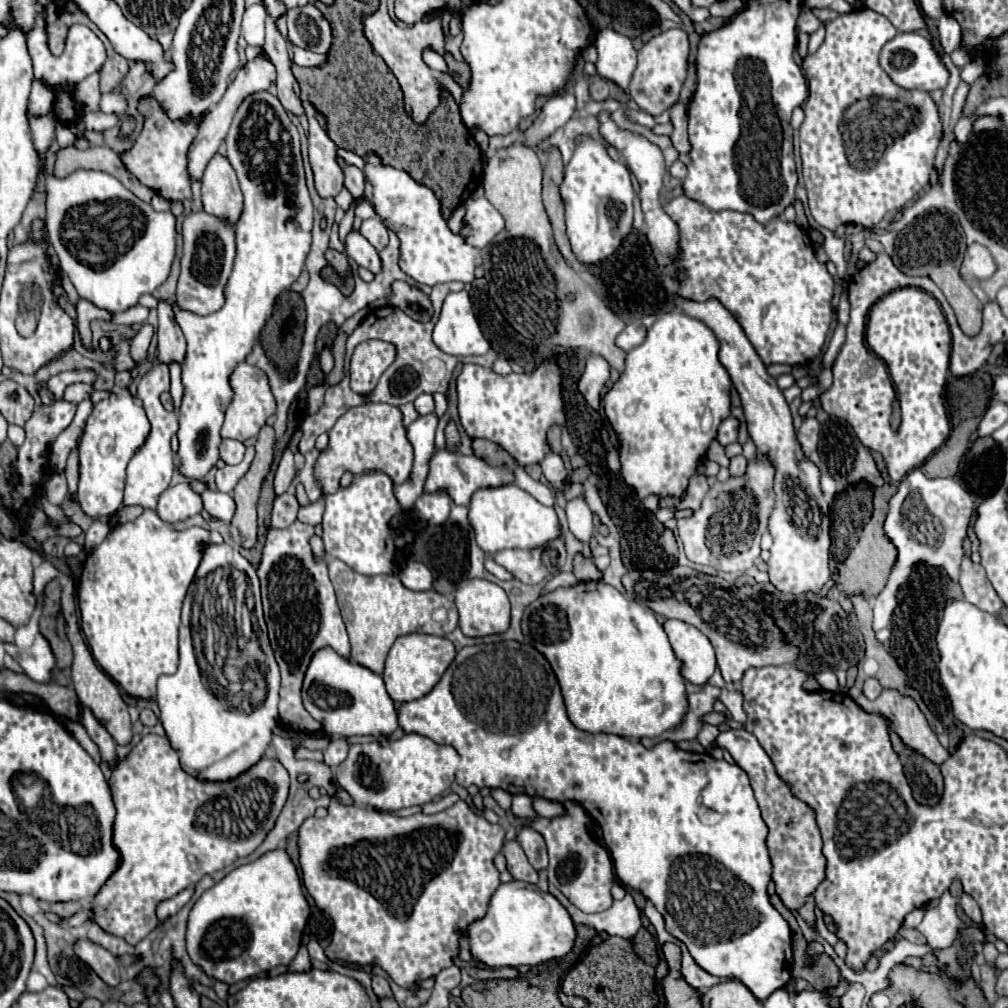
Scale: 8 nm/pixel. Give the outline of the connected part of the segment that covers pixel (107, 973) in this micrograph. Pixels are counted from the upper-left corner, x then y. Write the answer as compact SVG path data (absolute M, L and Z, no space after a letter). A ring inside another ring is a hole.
M81 938L73 944L75 954L85 960L85 964L89 964L109 986L117 986L119 984L119 964L117 958L105 950L103 946L91 942L89 938Z

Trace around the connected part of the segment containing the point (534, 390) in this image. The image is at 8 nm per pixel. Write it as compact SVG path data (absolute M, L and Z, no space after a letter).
M543 362L533 374L497 376L491 368L465 364L463 372L457 378L457 394L459 414L463 420L463 428L469 432L469 436L493 440L501 444L505 450L509 450L519 460L519 468L513 468L517 486L527 490L541 504L553 506L557 502L555 490L551 490L547 484L533 480L523 470L523 466L541 462L541 458L547 452L545 434L549 426L565 422L561 396L561 368L555 362Z

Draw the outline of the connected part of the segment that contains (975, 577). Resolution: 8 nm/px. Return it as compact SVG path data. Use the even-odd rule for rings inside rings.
M963 556L961 560L961 576L959 576L959 584L963 588L963 596L965 600L969 600L971 604L977 604L981 610L985 612L993 612L995 616L999 614L1003 602L997 596L995 588L991 586L985 568L977 562L973 562L969 556Z

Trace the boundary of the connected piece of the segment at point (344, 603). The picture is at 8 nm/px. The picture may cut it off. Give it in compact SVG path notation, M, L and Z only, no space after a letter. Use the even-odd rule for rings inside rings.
M331 558L327 562L329 566L329 578L333 582L335 594L337 594L337 604L341 608L343 622L347 626L347 634L351 638L351 660L373 670L375 674L383 674L385 668L385 658L389 654L389 648L393 642L411 632L425 632L425 634L435 634L435 636L445 636L457 628L457 608L455 604L435 592L413 592L405 588L399 580L399 576L389 574L389 576L361 576L353 572L351 568L345 568L341 560ZM437 608L447 610L447 618L437 622L433 620L433 612Z

